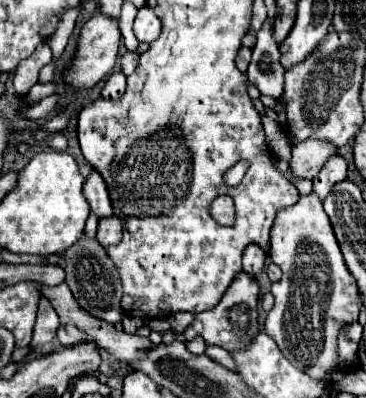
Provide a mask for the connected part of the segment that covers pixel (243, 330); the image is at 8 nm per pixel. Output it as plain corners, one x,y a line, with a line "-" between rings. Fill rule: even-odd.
244,271
238,273
214,309
194,315
194,321
186,327
184,337
188,341
194,337
202,337
206,345
218,345
228,351
240,351
248,347
260,331
258,329
258,295
260,295
258,281

